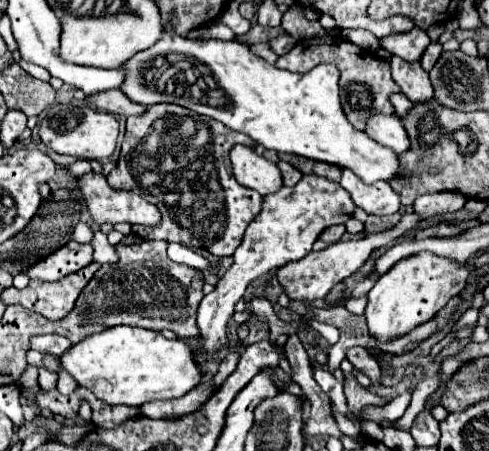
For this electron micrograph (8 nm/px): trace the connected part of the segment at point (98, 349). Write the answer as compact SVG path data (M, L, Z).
M114 326L82 338L60 356L60 364L80 386L88 388L102 402L126 406L180 398L198 386L202 374L194 364L192 348L184 340L168 340L160 332L132 326Z

